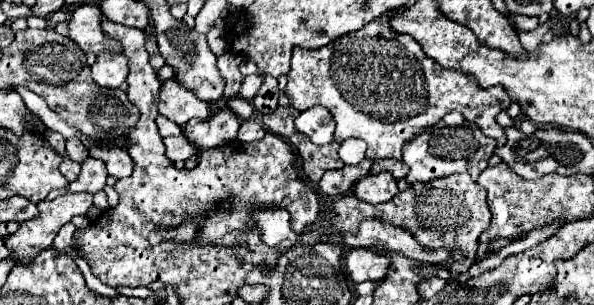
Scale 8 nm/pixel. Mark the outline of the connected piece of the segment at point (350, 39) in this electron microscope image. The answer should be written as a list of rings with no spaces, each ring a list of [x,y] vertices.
[[[387,16],[319,50],[295,48],[285,94],[289,94],[291,106],[301,112],[315,104],[325,106],[337,124],[335,140],[339,144],[347,138],[365,140],[367,158],[371,160],[401,160],[403,146],[427,126],[437,124],[451,110],[461,112],[465,120],[477,124],[479,130],[495,138],[499,146],[507,140],[495,120],[495,116],[511,104],[507,92],[499,86],[481,88],[471,74],[439,66],[423,54],[411,36],[393,32]]]

